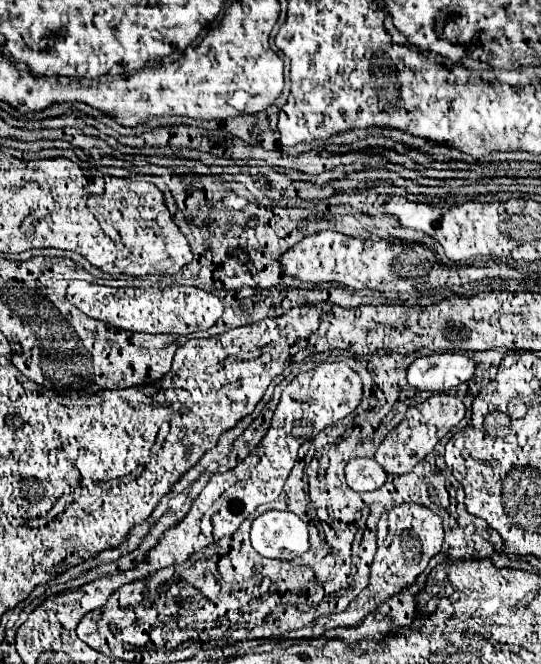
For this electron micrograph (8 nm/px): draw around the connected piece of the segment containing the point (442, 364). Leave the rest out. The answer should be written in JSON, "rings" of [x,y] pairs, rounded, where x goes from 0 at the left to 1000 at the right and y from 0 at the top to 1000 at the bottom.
{"rings":[[[799,532],[773,538],[754,556],[754,577],[776,589],[828,589],[872,571],[880,547],[850,532]]]}

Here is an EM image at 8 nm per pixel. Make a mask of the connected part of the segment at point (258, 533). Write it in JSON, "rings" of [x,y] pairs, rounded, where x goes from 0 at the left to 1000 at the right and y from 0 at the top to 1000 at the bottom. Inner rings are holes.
{"rings":[[[492,770],[466,785],[466,824],[499,842],[536,845],[573,827],[566,788],[532,770]]]}

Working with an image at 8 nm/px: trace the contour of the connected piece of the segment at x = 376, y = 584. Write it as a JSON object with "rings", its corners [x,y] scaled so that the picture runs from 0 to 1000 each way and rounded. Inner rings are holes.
{"rings":[[[747,758],[717,767],[699,785],[699,833],[684,854],[684,881],[647,908],[636,923],[621,923],[614,932],[614,947],[621,944],[662,944],[665,935],[691,923],[699,911],[728,899],[728,893],[747,890],[769,875],[769,869],[787,857],[791,845],[813,833],[821,815],[817,782],[795,767],[765,758]]]}

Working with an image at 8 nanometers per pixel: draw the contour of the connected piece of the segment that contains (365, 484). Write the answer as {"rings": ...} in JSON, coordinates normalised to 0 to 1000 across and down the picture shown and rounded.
{"rings":[[[647,691],[640,697],[640,724],[651,739],[691,739],[713,727],[713,709],[695,697],[695,691]]]}

